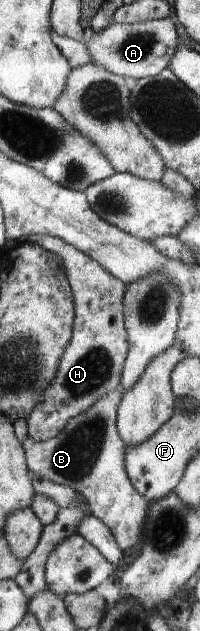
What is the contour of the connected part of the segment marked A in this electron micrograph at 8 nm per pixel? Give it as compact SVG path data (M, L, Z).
M166 17L129 25L112 22L102 29L102 32L92 34L85 47L93 64L122 78L134 78L135 82L139 78L151 77L166 69L176 52L177 44L175 28Z

